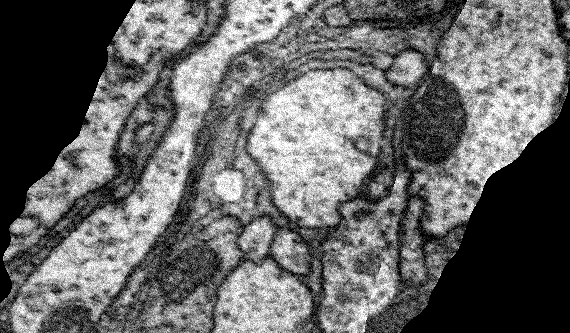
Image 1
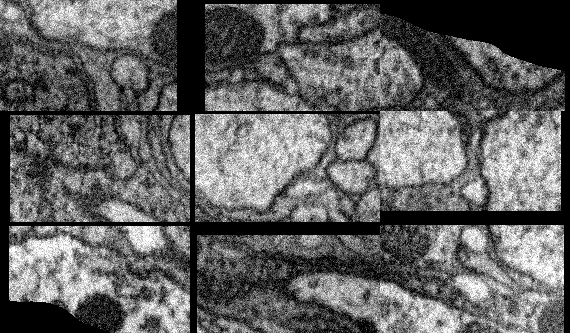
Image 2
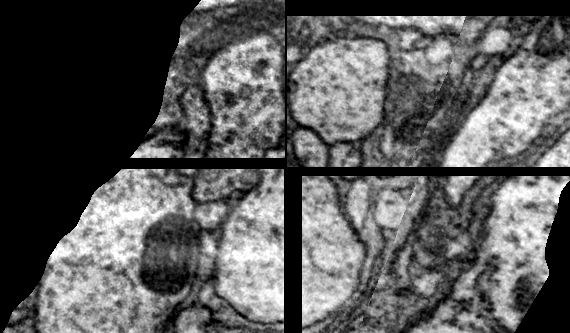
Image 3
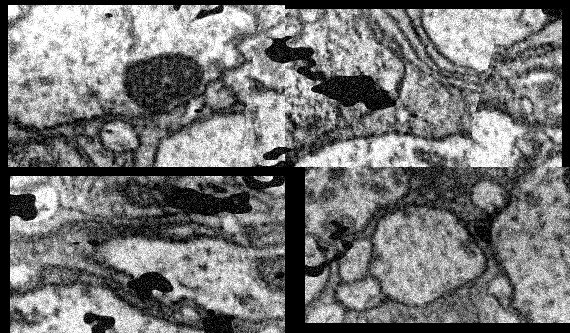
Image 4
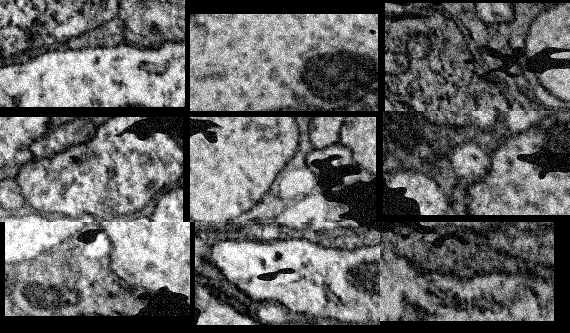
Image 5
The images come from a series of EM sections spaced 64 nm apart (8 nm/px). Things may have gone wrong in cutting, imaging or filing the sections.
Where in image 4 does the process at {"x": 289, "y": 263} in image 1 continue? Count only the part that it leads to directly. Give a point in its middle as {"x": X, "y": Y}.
{"x": 353, "y": 260}

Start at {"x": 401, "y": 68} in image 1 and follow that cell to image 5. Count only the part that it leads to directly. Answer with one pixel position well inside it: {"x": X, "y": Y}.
{"x": 491, "y": 8}

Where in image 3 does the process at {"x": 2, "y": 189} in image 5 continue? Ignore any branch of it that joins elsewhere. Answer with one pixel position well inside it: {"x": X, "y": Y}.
{"x": 210, "y": 215}

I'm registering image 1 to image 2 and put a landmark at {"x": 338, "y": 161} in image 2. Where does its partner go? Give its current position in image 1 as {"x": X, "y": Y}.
{"x": 278, "y": 226}

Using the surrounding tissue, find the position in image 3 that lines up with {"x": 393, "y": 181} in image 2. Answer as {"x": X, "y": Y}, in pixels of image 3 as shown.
{"x": 378, "y": 112}

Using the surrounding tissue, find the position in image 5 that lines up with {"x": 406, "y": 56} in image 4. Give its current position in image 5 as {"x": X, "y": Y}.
{"x": 515, "y": 91}

